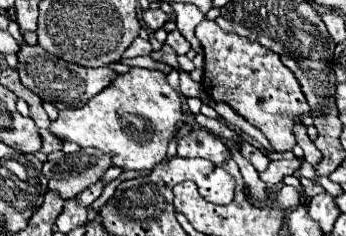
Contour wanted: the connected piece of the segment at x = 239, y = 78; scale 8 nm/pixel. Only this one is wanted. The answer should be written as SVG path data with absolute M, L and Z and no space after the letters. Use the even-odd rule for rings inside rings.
M205 19L199 23L195 35L201 41L205 53L201 81L205 93L217 103L231 105L249 123L257 125L271 141L271 147L275 151L291 151L295 145L295 121L311 113L301 85L295 81L295 75L291 75L291 69L283 65L281 57L275 51L239 37L237 33L225 33L215 21Z

